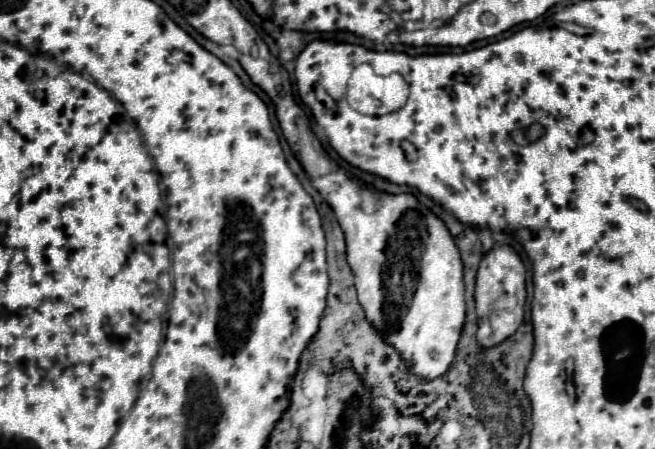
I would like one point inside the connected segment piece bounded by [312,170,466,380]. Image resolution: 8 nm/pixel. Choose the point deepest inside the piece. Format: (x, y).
(408, 273)

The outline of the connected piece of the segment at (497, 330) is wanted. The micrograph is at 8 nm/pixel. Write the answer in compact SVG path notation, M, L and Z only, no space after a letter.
M500 246L490 250L478 268L476 274L476 314L478 314L478 332L476 342L480 348L494 348L496 344L510 338L524 318L526 302L526 270L520 256L510 246Z

